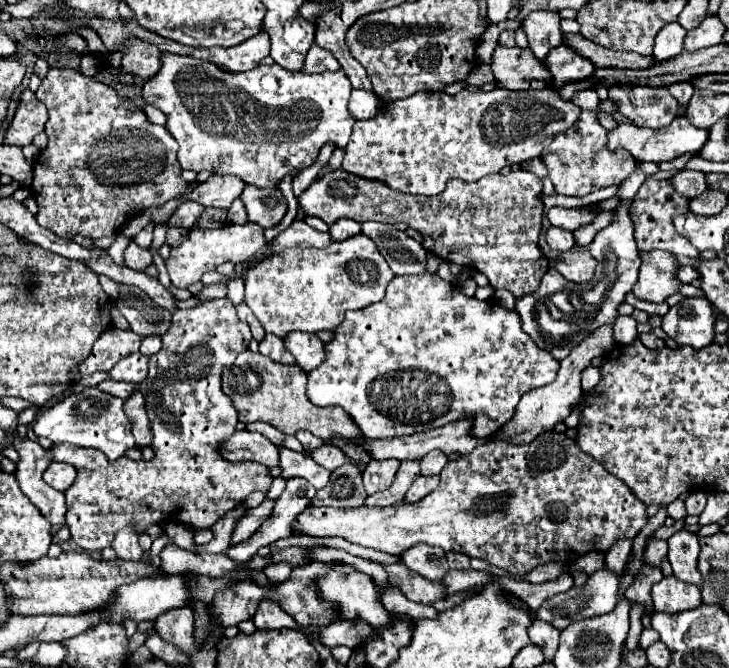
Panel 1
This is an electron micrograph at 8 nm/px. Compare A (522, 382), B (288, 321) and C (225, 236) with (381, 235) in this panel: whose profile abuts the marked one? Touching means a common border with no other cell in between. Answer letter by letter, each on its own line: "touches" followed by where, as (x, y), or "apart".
A: touches (412, 274)
B: touches (380, 251)
C: apart

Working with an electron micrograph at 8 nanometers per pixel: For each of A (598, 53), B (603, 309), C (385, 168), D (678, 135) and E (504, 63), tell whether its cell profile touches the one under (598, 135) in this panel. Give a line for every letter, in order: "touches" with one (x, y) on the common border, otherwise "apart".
A: apart
B: touches (629, 175)
C: touches (560, 132)
D: touches (618, 149)
E: apart

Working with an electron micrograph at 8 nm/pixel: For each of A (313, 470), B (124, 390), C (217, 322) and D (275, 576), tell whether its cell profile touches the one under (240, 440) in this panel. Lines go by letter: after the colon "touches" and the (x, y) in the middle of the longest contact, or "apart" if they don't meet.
A: touches (279, 456)
B: apart
C: touches (239, 461)
D: apart

